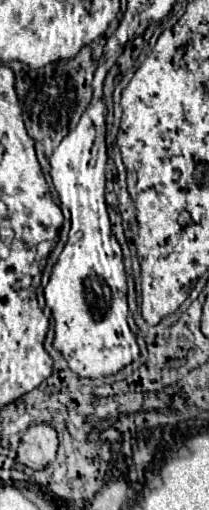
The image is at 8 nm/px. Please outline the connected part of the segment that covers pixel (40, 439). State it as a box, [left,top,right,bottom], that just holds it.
[18,422,58,470]

